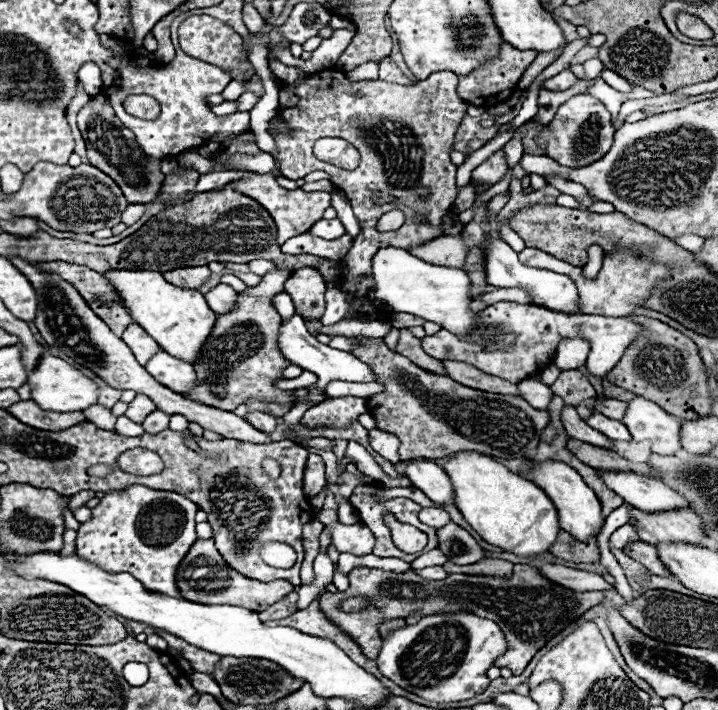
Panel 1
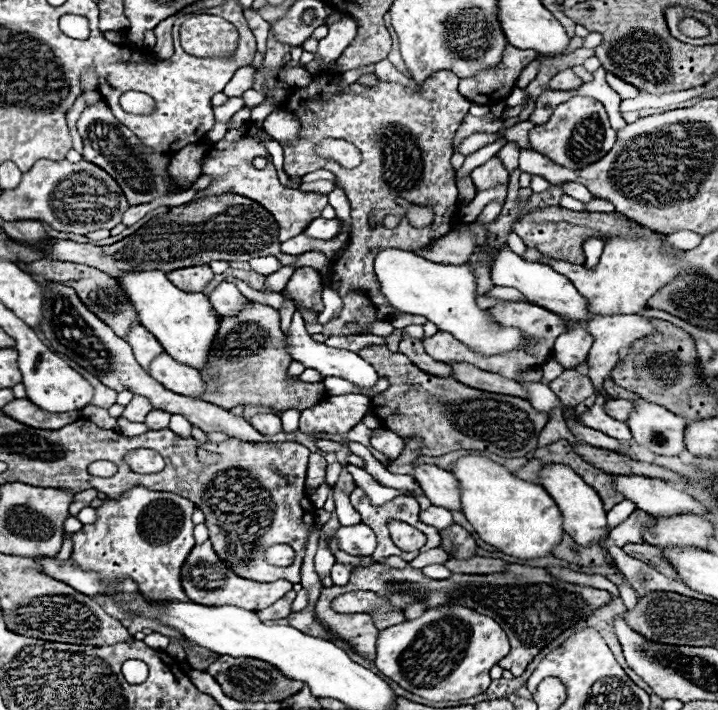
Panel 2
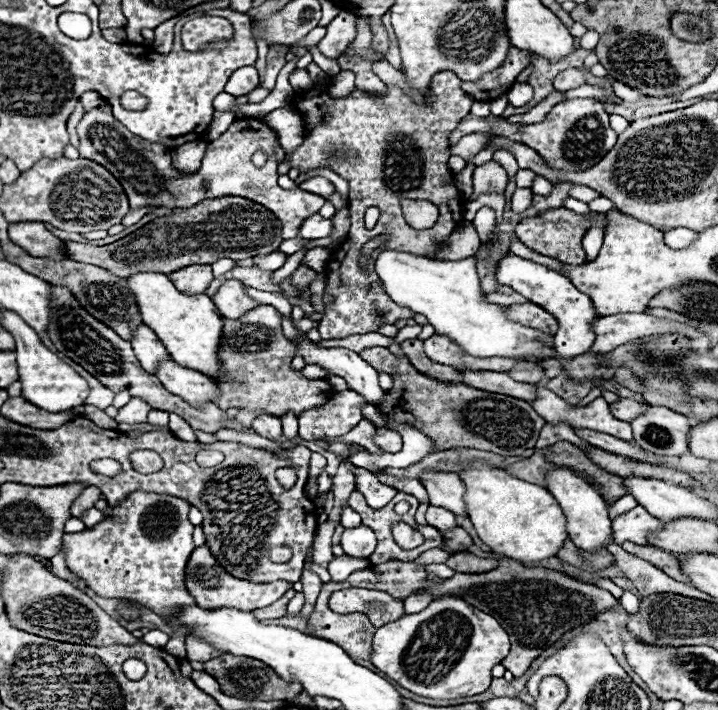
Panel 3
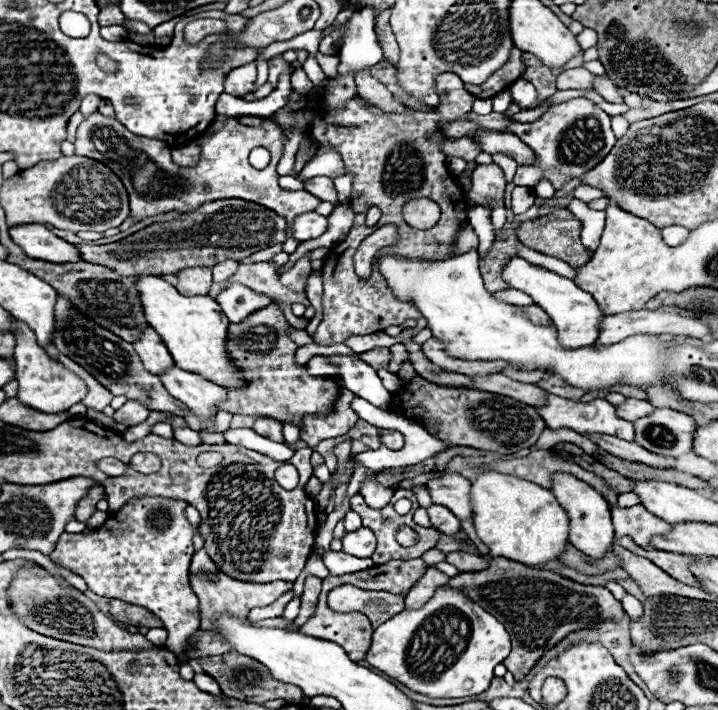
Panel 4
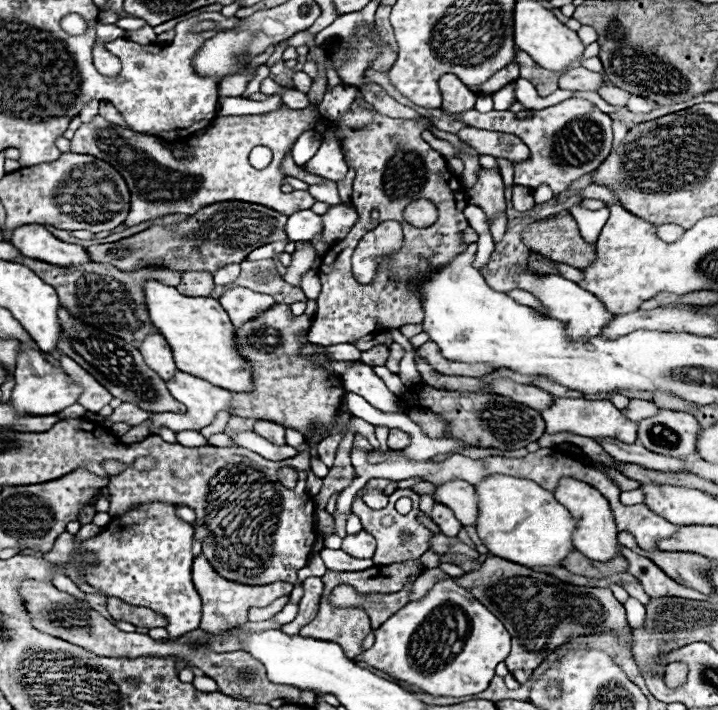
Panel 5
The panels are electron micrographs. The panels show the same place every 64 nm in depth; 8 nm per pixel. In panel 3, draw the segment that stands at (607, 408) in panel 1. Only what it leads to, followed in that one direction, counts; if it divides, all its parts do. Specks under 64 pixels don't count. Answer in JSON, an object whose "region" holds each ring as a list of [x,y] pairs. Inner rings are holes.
{"region":[[[622,398],[622,400],[610,404],[612,416],[616,416],[618,420],[626,420],[626,422],[630,422],[632,418],[636,418],[636,416],[638,416],[640,412],[644,412],[646,408],[648,408],[648,404],[640,404],[640,402],[630,400],[630,398]]]}

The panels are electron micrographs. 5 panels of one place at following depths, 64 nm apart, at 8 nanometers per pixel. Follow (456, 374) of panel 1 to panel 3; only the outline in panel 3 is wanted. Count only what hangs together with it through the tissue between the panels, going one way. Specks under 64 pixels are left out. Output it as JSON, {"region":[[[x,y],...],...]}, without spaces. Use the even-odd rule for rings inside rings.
{"region":[[[462,370],[464,384],[478,388],[478,390],[488,390],[488,392],[498,392],[498,394],[508,394],[526,402],[532,402],[536,398],[536,386],[534,384],[524,384],[512,380],[508,374],[500,372],[474,372],[474,370]]]}

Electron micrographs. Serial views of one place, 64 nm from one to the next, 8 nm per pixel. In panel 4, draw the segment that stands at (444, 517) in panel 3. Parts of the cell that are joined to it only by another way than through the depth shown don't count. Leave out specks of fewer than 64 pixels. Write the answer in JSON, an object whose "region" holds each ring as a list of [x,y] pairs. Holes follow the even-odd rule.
{"region":[[[432,504],[428,508],[428,516],[430,516],[432,526],[436,530],[440,530],[442,534],[452,536],[452,534],[456,534],[460,530],[460,520],[452,512],[448,512],[448,508],[444,508],[444,506],[434,506]]]}

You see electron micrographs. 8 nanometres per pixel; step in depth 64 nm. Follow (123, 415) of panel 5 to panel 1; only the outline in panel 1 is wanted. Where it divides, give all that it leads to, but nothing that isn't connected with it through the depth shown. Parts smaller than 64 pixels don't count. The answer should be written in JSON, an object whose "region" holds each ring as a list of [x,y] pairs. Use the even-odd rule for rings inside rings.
{"region":[[[138,394],[130,404],[128,404],[128,410],[126,410],[126,416],[132,420],[132,422],[141,424],[144,422],[144,418],[156,410],[156,404],[144,396],[144,394]]]}

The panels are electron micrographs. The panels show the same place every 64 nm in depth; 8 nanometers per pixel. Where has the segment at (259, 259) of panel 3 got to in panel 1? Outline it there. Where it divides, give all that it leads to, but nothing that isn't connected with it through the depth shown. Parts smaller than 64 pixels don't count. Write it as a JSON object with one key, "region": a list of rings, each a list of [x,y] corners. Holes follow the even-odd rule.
{"region":[[[252,260],[248,262],[248,266],[250,266],[250,272],[256,272],[256,276],[264,276],[266,272],[276,268],[272,260]]]}

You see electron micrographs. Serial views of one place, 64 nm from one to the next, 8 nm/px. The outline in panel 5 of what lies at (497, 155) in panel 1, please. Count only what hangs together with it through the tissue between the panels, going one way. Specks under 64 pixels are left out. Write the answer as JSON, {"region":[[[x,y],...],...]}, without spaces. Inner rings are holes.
{"region":[[[478,170],[478,180],[476,184],[468,190],[468,204],[476,204],[480,206],[488,220],[492,220],[492,216],[496,212],[504,212],[506,204],[504,204],[504,182],[500,176],[500,170]]]}

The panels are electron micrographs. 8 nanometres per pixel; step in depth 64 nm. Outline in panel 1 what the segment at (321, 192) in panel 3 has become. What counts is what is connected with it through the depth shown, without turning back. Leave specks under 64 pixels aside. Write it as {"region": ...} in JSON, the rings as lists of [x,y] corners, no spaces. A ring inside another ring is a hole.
{"region":[[[318,180],[310,182],[310,184],[304,184],[302,190],[306,190],[306,192],[332,192],[334,186],[330,184],[330,180]]]}

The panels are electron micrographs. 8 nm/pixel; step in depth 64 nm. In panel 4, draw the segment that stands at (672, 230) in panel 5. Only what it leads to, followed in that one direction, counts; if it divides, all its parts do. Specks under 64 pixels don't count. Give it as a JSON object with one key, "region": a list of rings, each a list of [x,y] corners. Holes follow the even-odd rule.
{"region":[[[668,226],[668,228],[662,228],[662,238],[664,238],[666,244],[676,246],[676,244],[682,244],[688,238],[688,232],[690,230],[684,228],[684,226]]]}

